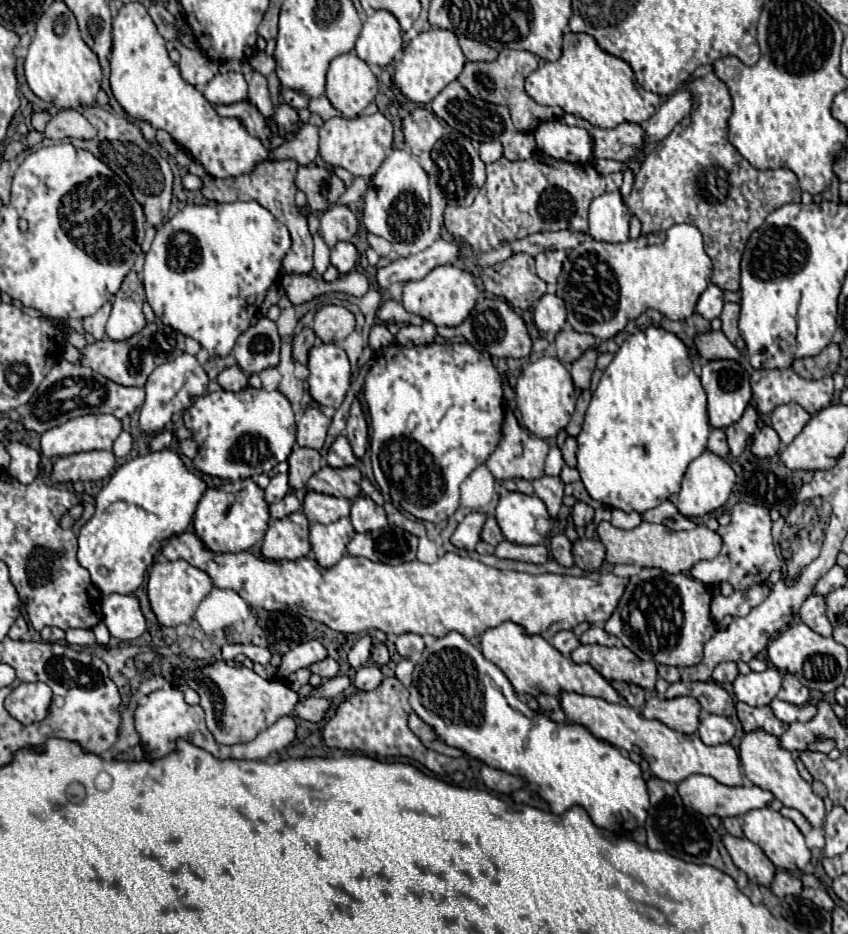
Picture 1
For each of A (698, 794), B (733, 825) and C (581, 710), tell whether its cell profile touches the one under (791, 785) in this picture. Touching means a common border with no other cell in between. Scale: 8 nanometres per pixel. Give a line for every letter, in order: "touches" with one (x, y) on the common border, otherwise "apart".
A: touches (761, 787)
B: apart
C: touches (741, 767)

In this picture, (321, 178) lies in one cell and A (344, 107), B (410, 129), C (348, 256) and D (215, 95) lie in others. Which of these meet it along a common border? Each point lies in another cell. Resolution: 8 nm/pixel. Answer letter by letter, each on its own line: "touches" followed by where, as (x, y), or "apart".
A: apart
B: apart
C: apart
D: apart

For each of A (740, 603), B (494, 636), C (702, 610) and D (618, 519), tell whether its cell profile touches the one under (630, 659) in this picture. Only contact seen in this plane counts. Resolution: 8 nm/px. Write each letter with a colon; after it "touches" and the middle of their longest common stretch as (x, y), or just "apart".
A: apart
B: touches (592, 667)
C: touches (637, 655)
D: apart

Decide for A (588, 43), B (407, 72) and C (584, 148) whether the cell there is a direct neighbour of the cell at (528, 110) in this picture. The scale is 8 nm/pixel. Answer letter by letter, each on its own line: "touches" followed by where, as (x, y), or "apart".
A: touches (526, 90)
B: touches (462, 69)
C: touches (542, 122)

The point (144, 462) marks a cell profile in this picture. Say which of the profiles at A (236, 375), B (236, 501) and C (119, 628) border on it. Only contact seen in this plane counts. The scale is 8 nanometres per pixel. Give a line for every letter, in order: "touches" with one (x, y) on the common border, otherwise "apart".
A: apart
B: touches (196, 505)
C: touches (118, 594)

